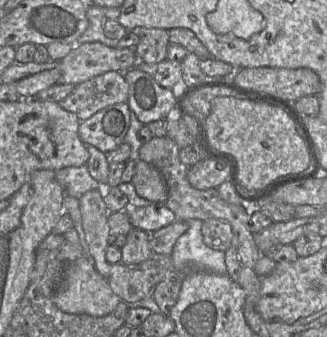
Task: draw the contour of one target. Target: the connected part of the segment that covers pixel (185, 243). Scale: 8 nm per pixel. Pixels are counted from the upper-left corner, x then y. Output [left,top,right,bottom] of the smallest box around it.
[171,219,226,277]

